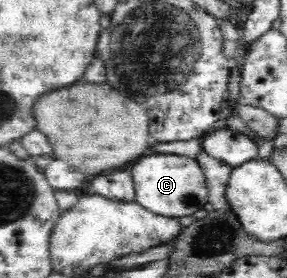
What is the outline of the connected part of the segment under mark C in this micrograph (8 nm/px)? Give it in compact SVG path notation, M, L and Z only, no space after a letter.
M173 154L141 157L131 169L136 201L156 215L173 218L193 216L208 202L208 189L202 167L196 159Z

